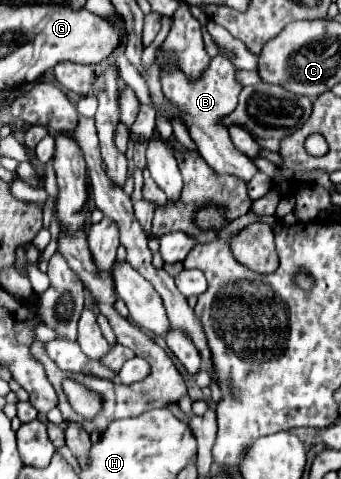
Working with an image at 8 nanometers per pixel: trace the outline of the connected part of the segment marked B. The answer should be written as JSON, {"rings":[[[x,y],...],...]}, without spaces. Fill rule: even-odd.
{"rings":[[[218,54],[212,58],[210,68],[204,72],[202,80],[198,80],[198,82],[186,80],[186,76],[176,70],[160,74],[160,82],[162,82],[162,92],[166,94],[166,98],[172,104],[176,104],[178,108],[182,108],[182,118],[186,120],[190,138],[196,142],[200,156],[210,164],[210,168],[214,172],[218,172],[220,176],[230,174],[230,176],[238,176],[240,180],[250,182],[252,176],[258,172],[256,164],[246,154],[242,154],[240,150],[234,148],[234,144],[228,136],[228,130],[218,124],[218,120],[222,116],[230,114],[238,104],[242,84],[236,80],[236,72],[238,72],[238,68],[234,68],[234,62],[228,56]]]}

